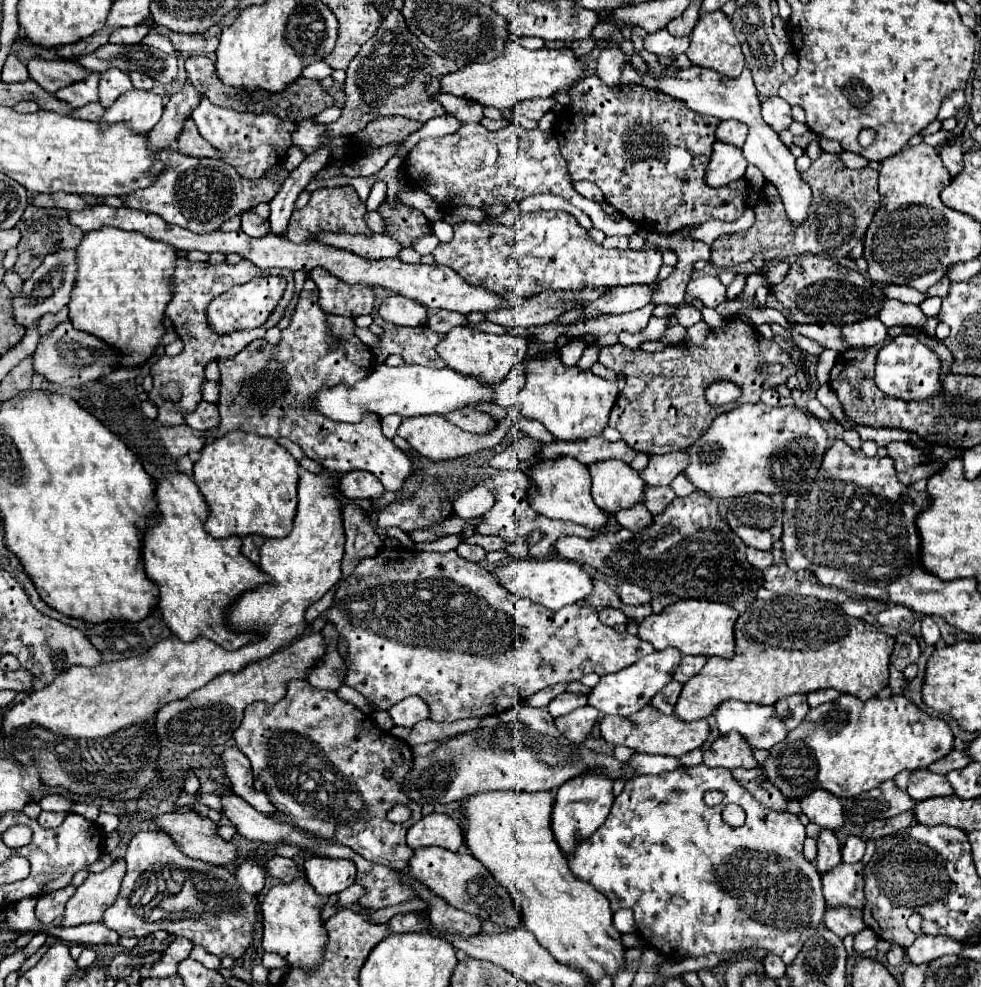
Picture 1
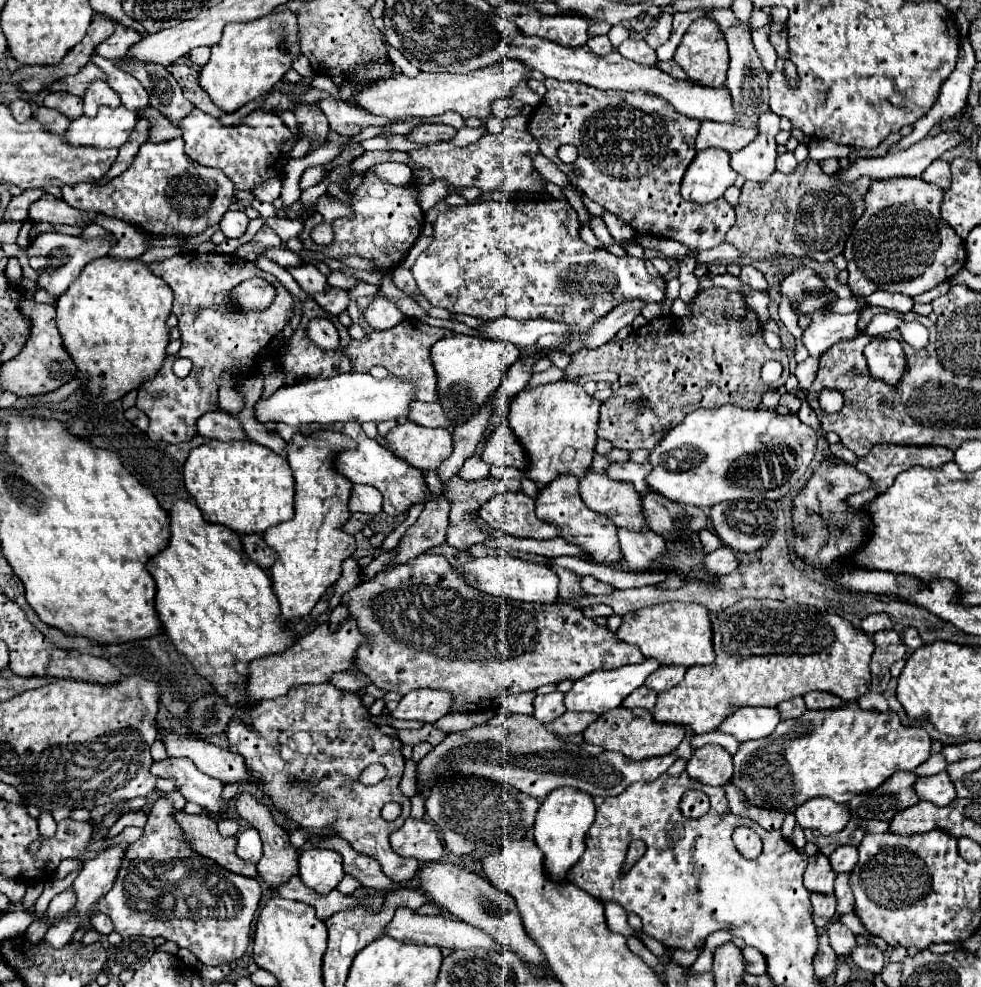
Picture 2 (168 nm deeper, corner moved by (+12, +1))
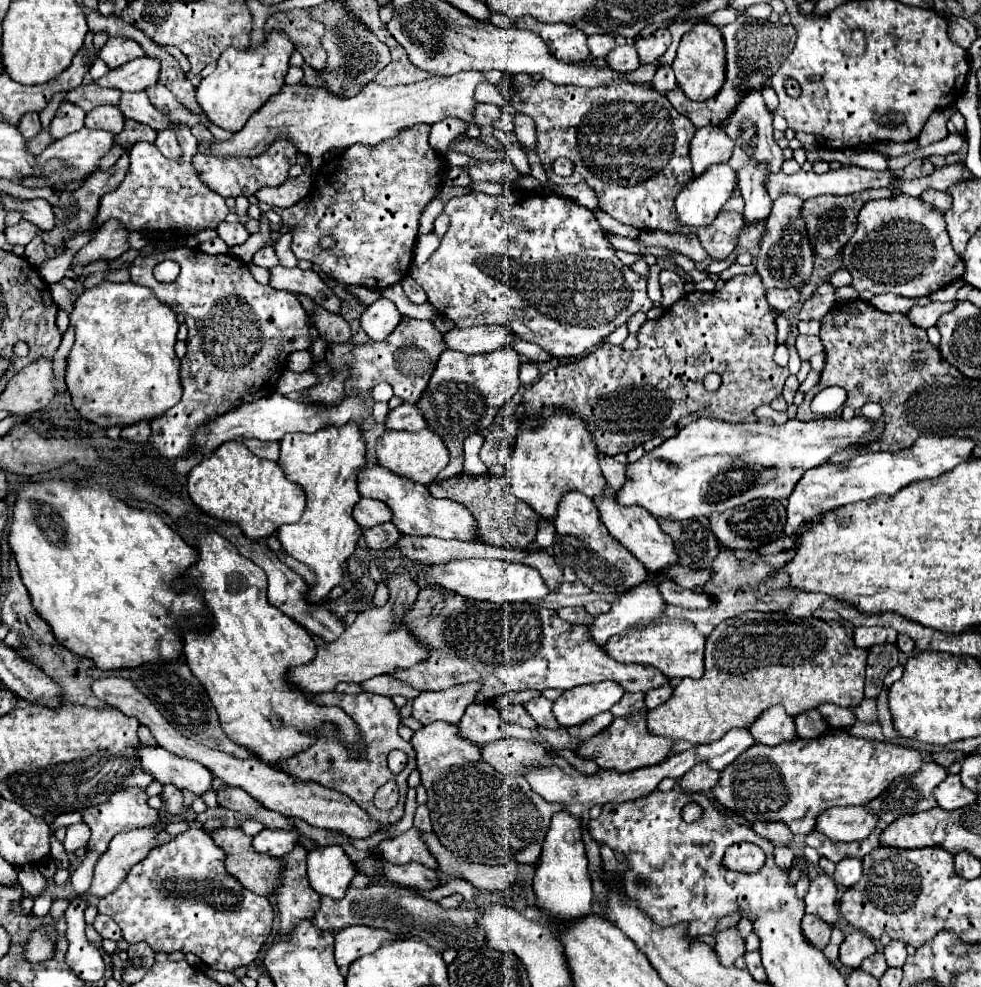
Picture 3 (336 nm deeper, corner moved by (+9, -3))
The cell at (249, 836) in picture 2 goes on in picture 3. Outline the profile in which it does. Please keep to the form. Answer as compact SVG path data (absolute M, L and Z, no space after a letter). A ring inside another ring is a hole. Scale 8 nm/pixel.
M264 829L254 837L252 845L258 853L270 853L272 857L284 857L298 845L298 833L284 831L284 829Z

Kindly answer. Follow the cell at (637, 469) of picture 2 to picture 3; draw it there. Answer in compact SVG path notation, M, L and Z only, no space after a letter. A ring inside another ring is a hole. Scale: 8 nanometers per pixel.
M600 457L600 469L608 483L608 491L616 493L616 489L620 489L620 485L626 481L626 465L614 461L612 457Z

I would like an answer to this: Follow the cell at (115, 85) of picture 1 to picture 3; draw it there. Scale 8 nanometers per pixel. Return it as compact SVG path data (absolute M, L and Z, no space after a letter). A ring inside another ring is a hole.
M96 107L86 115L86 127L88 129L104 129L112 135L118 135L124 127L124 115L118 107Z

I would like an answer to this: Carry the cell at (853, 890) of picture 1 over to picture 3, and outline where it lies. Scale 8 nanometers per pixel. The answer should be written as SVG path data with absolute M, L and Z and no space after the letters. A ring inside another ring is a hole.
M810 915L802 917L802 933L804 933L804 939L812 947L824 949L830 941L830 931L832 931L832 927L824 925L818 917L810 917Z

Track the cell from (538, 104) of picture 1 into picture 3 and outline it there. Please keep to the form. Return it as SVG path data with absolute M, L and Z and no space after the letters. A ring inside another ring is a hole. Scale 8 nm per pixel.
M480 103L476 105L474 109L474 123L478 127L484 127L484 125L492 125L494 119L500 117L500 109L496 105L488 105L488 103Z

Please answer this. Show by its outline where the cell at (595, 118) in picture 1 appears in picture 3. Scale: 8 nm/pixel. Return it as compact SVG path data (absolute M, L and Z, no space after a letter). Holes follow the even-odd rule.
M504 73L504 81L498 89L504 99L512 101L518 113L526 113L536 121L538 137L534 151L542 161L548 181L564 185L582 179L596 191L600 207L608 215L642 231L662 229L668 233L696 233L706 253L716 261L726 259L736 249L740 227L744 225L740 213L722 211L708 229L676 229L674 199L678 189L692 179L688 145L696 127L688 117L672 109L666 95L656 93L648 85L624 81L594 89L556 85L546 79L536 81L528 73L518 73L514 77ZM558 157L568 157L576 163L574 175L554 175L550 165Z

